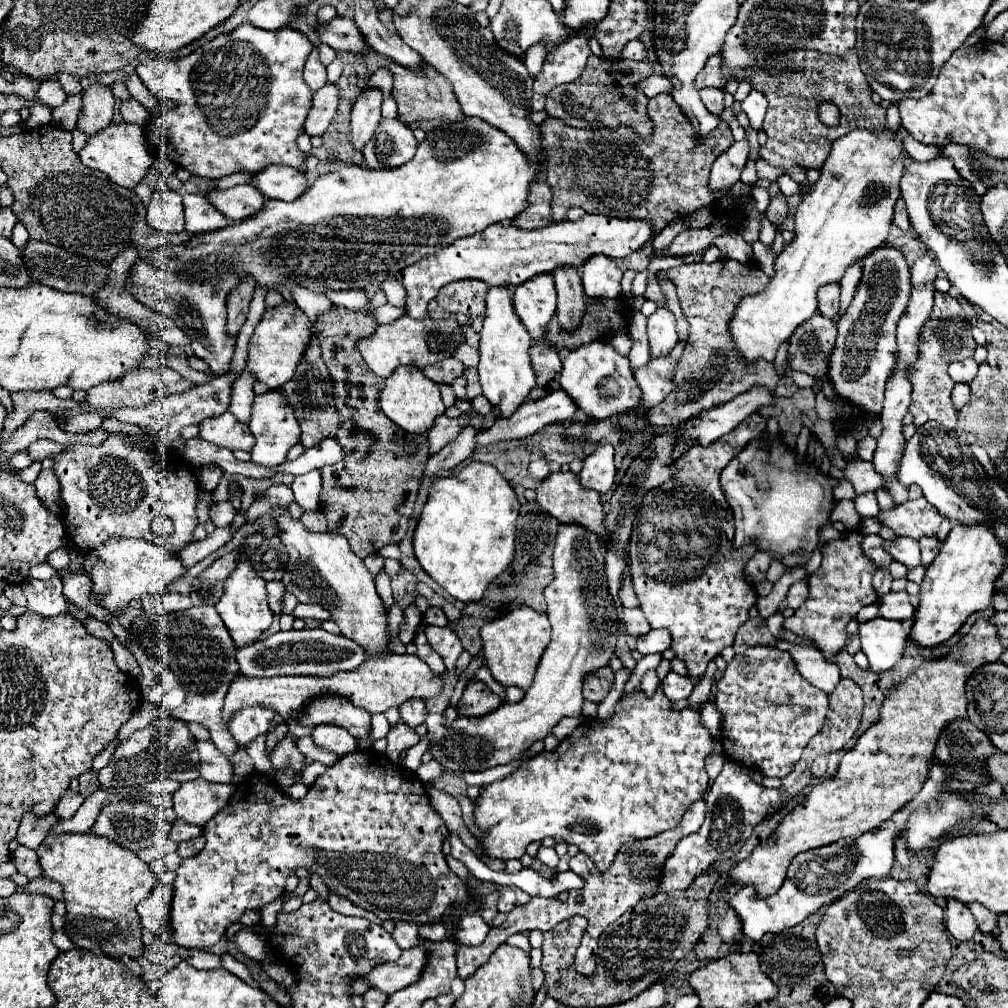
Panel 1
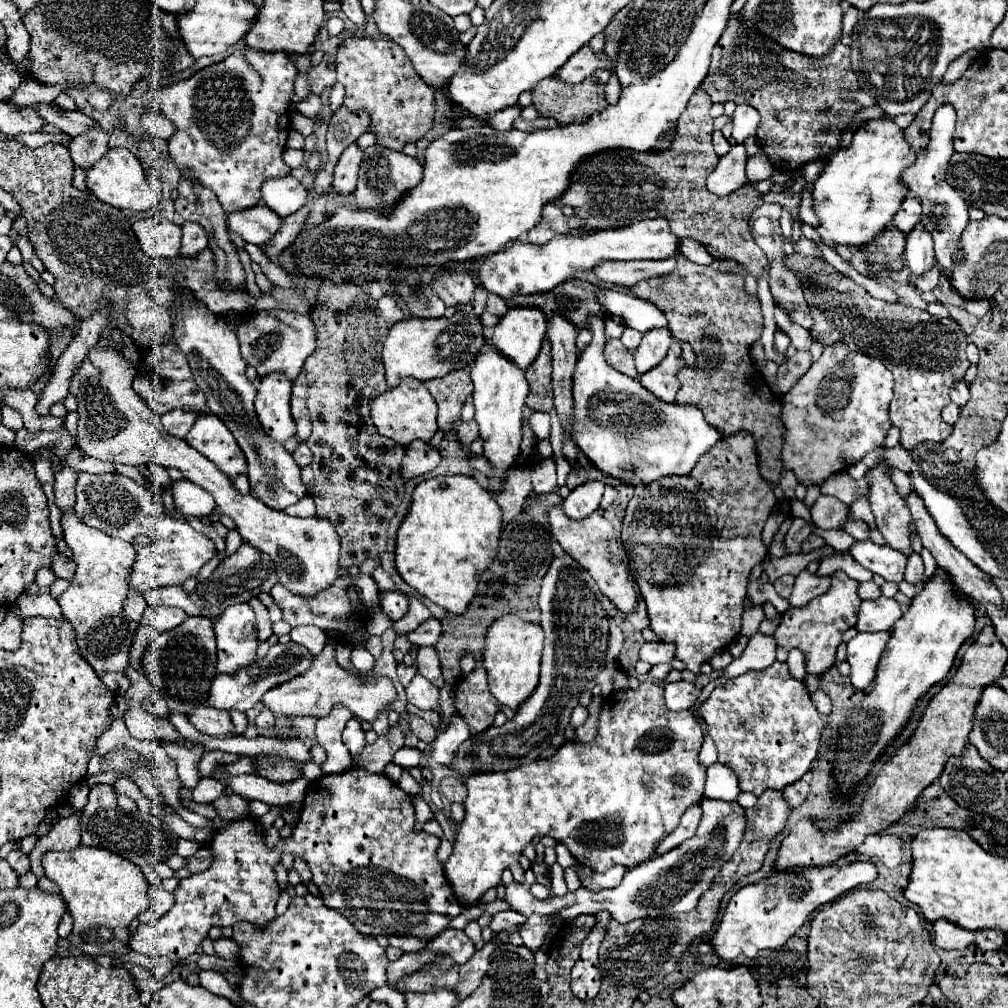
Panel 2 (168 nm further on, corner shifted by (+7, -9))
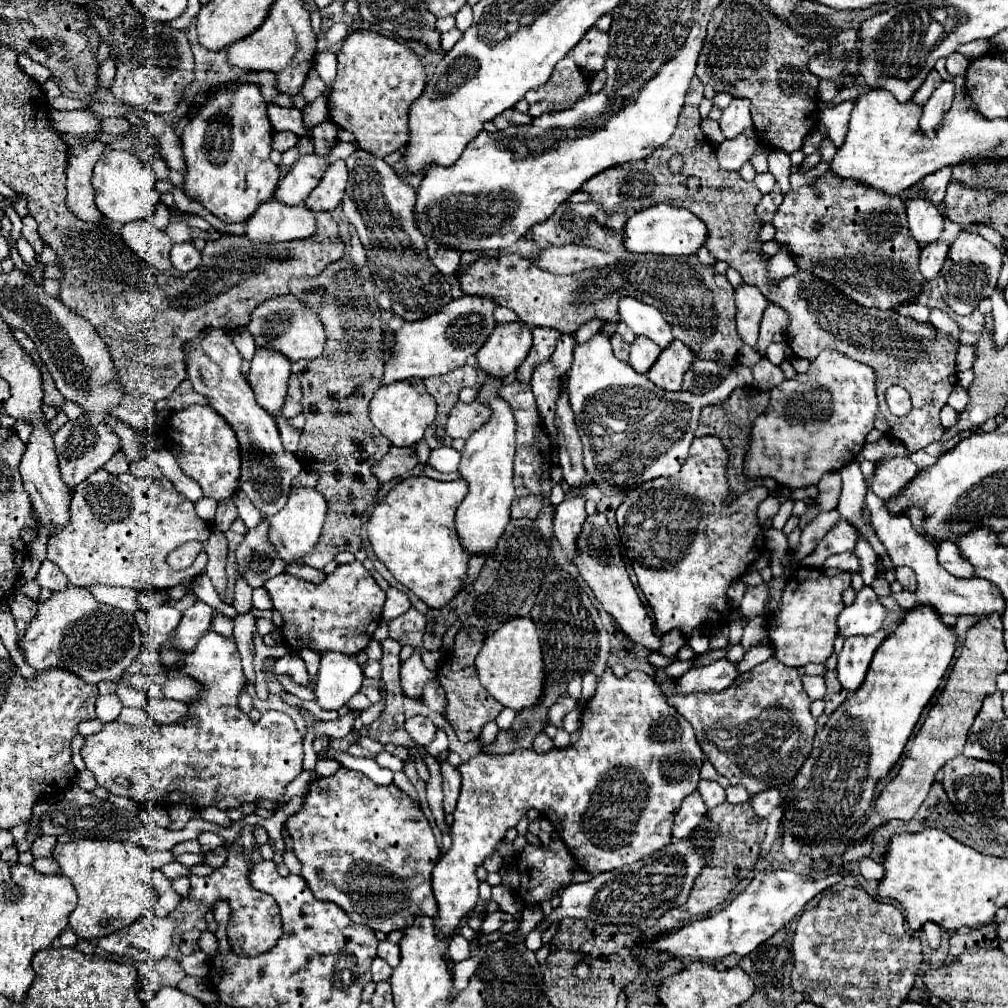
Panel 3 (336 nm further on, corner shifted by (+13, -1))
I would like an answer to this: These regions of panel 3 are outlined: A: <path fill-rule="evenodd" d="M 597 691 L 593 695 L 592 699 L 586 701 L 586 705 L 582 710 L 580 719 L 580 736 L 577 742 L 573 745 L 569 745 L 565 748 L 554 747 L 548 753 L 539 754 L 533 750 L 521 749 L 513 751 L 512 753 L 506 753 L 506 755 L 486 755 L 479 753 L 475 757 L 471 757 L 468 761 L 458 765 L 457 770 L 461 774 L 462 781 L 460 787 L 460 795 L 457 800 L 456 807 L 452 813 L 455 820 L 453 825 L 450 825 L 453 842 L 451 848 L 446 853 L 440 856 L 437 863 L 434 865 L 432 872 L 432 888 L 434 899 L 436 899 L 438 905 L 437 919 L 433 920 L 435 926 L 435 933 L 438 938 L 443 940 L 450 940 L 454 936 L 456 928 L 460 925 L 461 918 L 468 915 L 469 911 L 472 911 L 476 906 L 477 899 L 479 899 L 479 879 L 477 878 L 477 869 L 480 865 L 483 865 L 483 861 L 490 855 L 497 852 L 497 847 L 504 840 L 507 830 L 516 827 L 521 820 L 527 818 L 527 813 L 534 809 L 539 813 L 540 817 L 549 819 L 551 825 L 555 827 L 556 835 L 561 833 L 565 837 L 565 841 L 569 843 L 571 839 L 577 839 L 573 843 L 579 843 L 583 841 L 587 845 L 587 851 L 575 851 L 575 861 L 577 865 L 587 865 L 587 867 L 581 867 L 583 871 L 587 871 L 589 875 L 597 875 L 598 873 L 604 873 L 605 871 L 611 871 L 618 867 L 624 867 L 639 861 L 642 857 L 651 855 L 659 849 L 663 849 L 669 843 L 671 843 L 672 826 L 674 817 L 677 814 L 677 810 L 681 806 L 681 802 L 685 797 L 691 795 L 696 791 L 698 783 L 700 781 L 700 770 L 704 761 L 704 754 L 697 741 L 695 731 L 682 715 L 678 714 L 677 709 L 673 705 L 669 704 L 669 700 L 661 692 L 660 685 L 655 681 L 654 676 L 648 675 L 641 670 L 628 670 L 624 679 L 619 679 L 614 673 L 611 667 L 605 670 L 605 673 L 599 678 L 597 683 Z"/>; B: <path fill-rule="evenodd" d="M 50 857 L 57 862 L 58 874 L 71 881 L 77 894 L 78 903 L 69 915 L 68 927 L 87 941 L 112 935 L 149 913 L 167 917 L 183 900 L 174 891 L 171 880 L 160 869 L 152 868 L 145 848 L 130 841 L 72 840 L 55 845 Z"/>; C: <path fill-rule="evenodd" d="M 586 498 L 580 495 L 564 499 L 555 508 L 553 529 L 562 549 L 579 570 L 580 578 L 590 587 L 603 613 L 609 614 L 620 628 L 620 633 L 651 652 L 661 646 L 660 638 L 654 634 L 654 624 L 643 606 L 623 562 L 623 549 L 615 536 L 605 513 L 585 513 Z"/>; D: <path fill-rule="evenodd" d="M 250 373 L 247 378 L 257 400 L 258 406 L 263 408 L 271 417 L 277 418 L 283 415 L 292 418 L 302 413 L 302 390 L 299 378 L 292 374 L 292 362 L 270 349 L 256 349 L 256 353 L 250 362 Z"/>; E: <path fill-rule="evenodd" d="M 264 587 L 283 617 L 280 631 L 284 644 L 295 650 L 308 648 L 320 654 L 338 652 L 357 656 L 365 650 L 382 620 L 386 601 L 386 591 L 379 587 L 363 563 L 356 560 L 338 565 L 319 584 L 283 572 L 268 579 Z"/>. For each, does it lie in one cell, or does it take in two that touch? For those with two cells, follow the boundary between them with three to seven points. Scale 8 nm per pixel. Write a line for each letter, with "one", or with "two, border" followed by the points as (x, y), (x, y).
A: one
B: two, border (152, 868), (149, 875), (157, 899), (150, 910), (151, 912)
C: two, border (587, 515), (576, 537), (575, 549), (571, 558)
D: two, border (291, 373), (281, 407), (282, 413)
E: one

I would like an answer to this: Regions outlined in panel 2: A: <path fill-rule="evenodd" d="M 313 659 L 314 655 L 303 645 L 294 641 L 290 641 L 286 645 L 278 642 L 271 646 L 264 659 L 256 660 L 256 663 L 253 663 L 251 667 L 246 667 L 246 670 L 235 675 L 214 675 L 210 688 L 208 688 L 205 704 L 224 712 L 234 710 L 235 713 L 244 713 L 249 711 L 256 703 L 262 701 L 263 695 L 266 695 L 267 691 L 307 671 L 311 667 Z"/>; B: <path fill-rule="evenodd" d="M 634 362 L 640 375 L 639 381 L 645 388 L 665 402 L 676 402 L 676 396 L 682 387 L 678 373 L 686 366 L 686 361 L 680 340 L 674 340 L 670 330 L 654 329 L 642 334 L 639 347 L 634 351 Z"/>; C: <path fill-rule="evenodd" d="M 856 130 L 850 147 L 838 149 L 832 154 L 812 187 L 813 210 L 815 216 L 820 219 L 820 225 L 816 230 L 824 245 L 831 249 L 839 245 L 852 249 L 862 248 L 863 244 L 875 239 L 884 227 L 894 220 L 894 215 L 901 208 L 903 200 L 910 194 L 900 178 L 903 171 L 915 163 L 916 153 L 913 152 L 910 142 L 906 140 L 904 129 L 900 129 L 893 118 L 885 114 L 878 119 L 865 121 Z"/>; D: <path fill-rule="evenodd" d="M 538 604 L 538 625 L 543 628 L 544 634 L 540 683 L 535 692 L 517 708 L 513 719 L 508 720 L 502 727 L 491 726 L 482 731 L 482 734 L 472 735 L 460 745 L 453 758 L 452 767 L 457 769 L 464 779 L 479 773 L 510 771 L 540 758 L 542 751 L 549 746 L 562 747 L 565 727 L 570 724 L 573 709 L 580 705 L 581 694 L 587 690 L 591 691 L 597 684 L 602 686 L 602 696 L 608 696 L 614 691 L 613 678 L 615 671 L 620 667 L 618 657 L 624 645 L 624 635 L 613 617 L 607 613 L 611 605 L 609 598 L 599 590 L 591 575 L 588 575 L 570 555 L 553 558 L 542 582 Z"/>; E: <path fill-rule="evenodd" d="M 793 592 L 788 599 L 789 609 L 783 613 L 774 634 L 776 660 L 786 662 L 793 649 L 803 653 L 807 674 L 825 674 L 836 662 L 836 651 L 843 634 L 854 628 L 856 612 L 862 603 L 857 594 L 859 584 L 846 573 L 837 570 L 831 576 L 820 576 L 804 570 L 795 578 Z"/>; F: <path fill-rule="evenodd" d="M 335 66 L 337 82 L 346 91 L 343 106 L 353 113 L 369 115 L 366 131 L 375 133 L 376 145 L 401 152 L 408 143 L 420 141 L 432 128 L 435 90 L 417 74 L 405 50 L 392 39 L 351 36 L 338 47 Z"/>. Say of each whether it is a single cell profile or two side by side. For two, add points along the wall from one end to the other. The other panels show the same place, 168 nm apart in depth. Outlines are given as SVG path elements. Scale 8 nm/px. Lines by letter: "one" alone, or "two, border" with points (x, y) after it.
A: one
B: two, border (673, 339), (664, 357), (640, 376)
C: one
D: one
E: two, border (831, 576), (830, 586), (825, 592), (811, 598), (801, 606), (790, 607)
F: one

